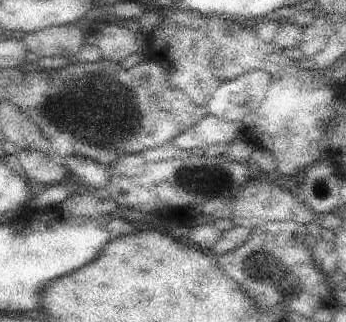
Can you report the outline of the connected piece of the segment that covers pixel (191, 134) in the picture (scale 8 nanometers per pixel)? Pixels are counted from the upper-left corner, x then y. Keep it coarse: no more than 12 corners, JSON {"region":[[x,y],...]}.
{"region":[[209,115],[171,144],[201,156],[208,146],[247,138],[242,122]]}

